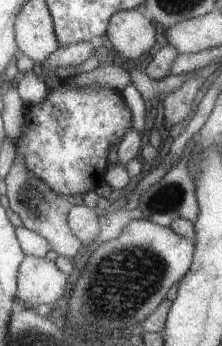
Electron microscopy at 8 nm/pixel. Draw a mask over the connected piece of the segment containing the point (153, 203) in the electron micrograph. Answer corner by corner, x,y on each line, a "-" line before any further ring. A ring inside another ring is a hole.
179,157
159,182
155,182
141,194
136,208
140,210
145,219
163,227
168,227
175,217
189,220
192,224
195,223
198,206
194,194
194,182
186,172
186,162
186,158

